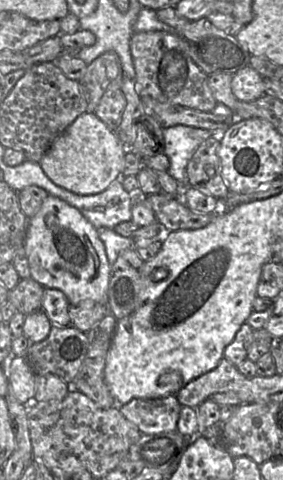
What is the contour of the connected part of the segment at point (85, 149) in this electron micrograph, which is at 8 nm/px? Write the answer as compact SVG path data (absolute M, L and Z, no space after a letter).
M94 113L77 117L48 147L39 161L43 172L56 185L80 195L104 191L122 176L126 148L115 132Z

